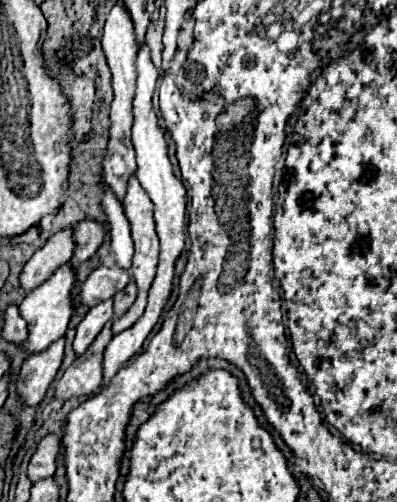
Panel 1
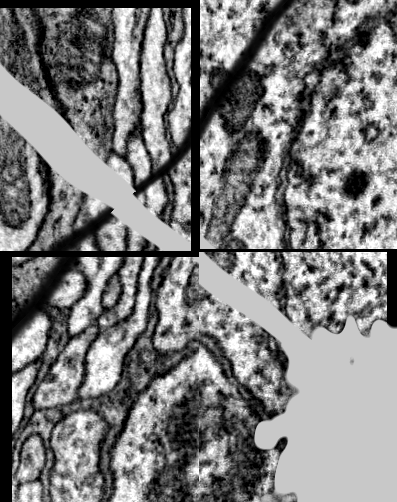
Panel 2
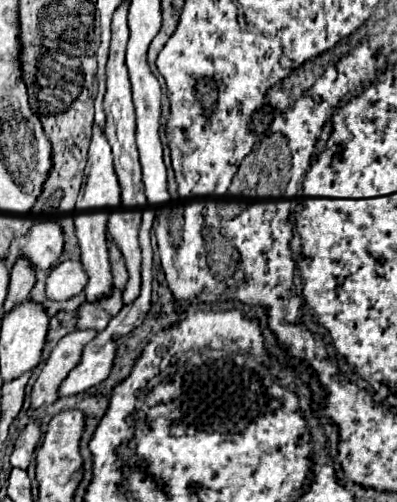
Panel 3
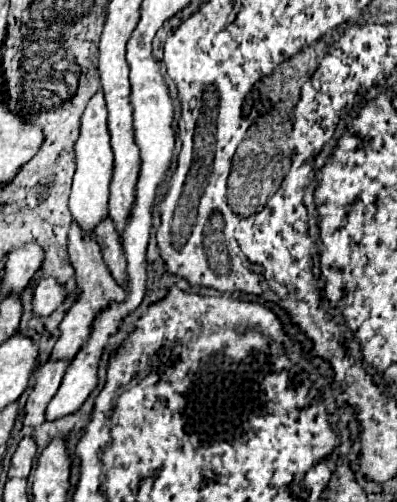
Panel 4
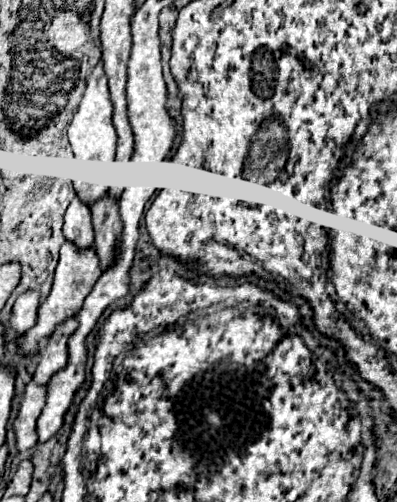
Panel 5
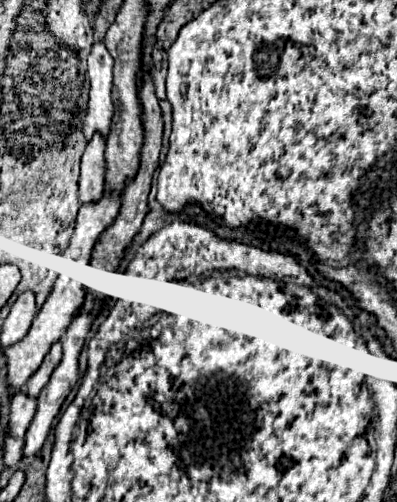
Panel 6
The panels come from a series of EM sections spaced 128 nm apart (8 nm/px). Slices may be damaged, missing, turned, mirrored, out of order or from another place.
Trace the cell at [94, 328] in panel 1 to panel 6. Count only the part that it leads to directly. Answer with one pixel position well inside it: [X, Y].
[100, 66]

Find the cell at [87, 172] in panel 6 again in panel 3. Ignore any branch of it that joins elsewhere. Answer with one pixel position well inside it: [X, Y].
[93, 316]

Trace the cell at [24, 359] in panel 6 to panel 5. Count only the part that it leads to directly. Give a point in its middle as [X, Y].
[76, 274]

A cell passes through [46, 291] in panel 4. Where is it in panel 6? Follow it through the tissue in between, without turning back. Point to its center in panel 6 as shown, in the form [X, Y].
[19, 321]

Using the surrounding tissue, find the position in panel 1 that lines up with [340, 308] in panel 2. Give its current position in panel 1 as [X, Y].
[348, 317]

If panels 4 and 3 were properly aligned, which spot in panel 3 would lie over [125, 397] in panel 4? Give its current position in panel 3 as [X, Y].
[124, 389]

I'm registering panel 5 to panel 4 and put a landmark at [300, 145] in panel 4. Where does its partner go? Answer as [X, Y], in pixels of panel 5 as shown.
[300, 138]

